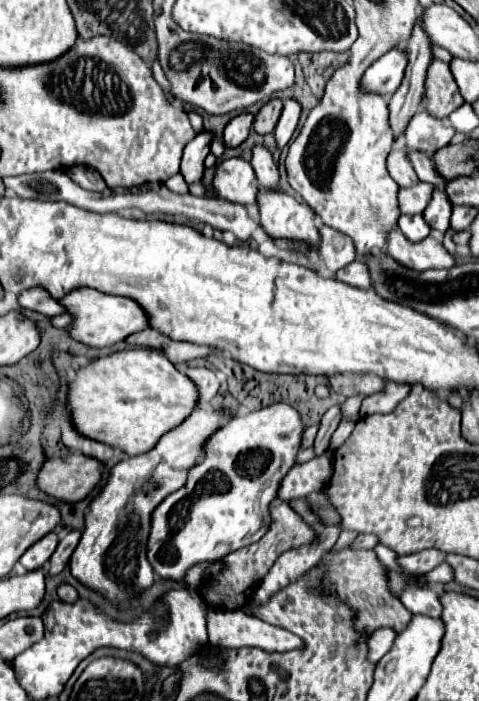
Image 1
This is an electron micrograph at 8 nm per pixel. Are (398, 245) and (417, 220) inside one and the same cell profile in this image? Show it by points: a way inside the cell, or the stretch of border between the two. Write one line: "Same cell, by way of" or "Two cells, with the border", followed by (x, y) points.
Two cells, with the border (397, 228), (412, 243), (419, 243), (432, 235)

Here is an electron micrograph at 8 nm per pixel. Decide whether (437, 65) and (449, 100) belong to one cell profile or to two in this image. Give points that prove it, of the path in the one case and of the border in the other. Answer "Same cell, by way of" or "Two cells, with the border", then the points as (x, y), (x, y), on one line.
Same cell, by way of (441, 83)

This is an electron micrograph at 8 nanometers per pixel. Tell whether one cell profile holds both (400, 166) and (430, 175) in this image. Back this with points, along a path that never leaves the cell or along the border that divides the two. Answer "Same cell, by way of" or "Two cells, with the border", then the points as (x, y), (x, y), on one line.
Two cells, with the border (407, 150), (408, 159), (410, 160), (410, 163), (412, 163), (413, 168), (416, 170), (419, 180)

